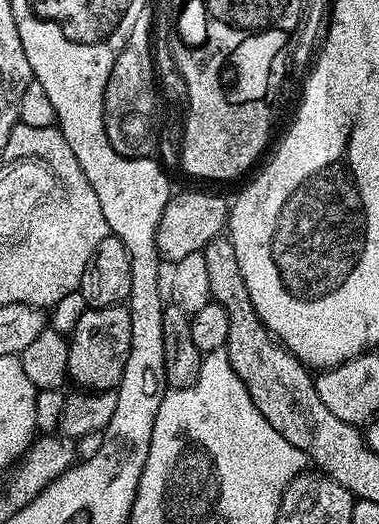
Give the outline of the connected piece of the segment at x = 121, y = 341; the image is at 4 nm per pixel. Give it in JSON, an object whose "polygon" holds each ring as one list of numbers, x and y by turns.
{"polygon":[[128,305,85,309,67,341,68,381,77,385,74,387,85,392,116,390,127,364,127,352,131,348,131,316]]}

